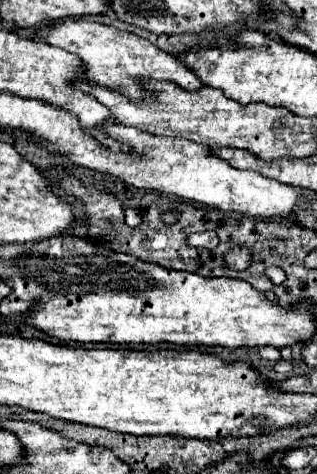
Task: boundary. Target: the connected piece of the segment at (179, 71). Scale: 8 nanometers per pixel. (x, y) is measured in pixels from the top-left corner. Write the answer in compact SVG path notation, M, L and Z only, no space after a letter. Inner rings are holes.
M66 19L66 21L54 23L54 25L46 25L40 31L38 39L48 45L60 47L68 53L78 55L82 61L82 67L84 67L84 77L88 81L106 85L110 89L120 89L130 99L146 99L148 97L142 91L138 79L172 81L172 83L178 83L186 91L196 91L196 89L204 87L200 83L200 79L190 69L180 65L174 55L160 51L156 45L152 45L150 41L146 41L138 35L132 35L128 31L122 31L122 29L116 29L110 25L102 25L102 23L86 21L86 19L78 19L78 21Z

